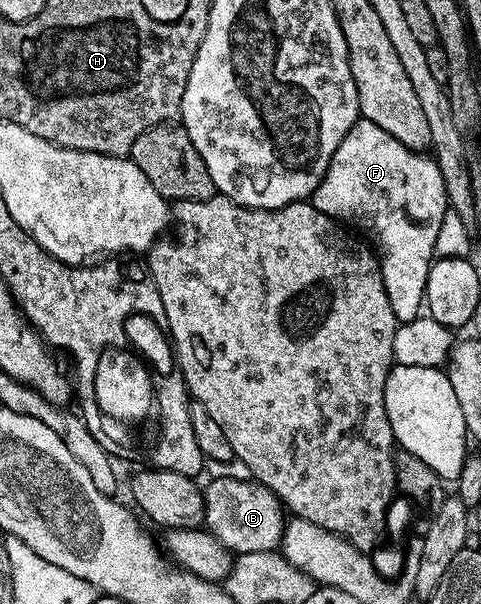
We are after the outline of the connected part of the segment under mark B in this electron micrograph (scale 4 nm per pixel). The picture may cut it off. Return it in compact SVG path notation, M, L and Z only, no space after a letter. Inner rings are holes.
M214 478L204 486L202 500L205 529L235 555L274 550L281 543L284 507L277 496L258 482L245 478Z

